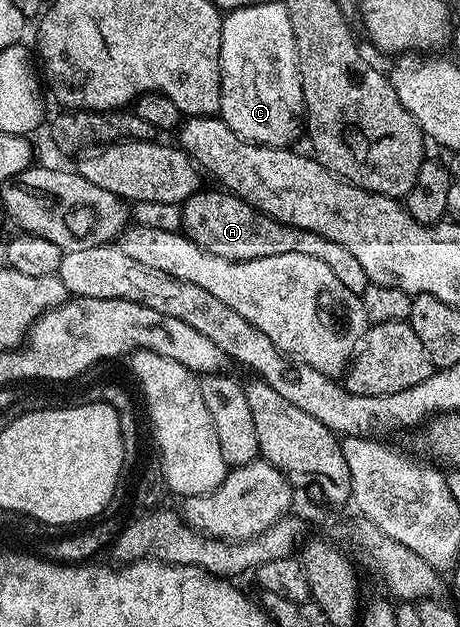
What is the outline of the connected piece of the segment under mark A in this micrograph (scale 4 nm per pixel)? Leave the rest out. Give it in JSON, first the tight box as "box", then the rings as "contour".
{"box":[181,189,370,295],"contour":[[[202,189],[185,200],[181,210],[181,221],[184,234],[188,235],[195,245],[206,247],[219,257],[227,257],[235,261],[247,261],[259,257],[275,257],[279,253],[307,253],[307,257],[319,257],[351,289],[351,293],[362,295],[370,287],[370,281],[363,265],[345,246],[335,241],[327,241],[327,237],[319,237],[310,231],[298,227],[288,227],[270,215],[264,215],[250,203],[244,203],[237,195],[231,195],[224,189],[208,191]]]}

